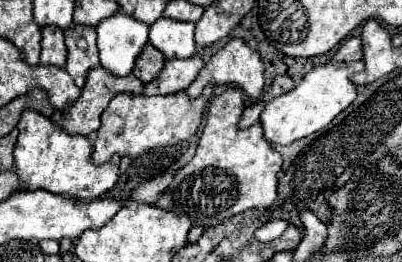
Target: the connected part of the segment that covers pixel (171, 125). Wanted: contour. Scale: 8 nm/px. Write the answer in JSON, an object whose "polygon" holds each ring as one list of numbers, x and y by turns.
{"polygon":[[207,84,203,94,195,100,189,98,185,90,181,94,169,94,169,96,145,96,145,94,117,94,107,110,103,112,101,118,101,128,97,130,97,140,95,140,95,152,93,152,93,162,103,164,107,162,113,154,119,156,129,156,129,158,139,158,141,154,147,154,151,150,159,150,165,146,179,144,187,138,191,138,197,128,201,126,205,106,213,94,215,84]]}

